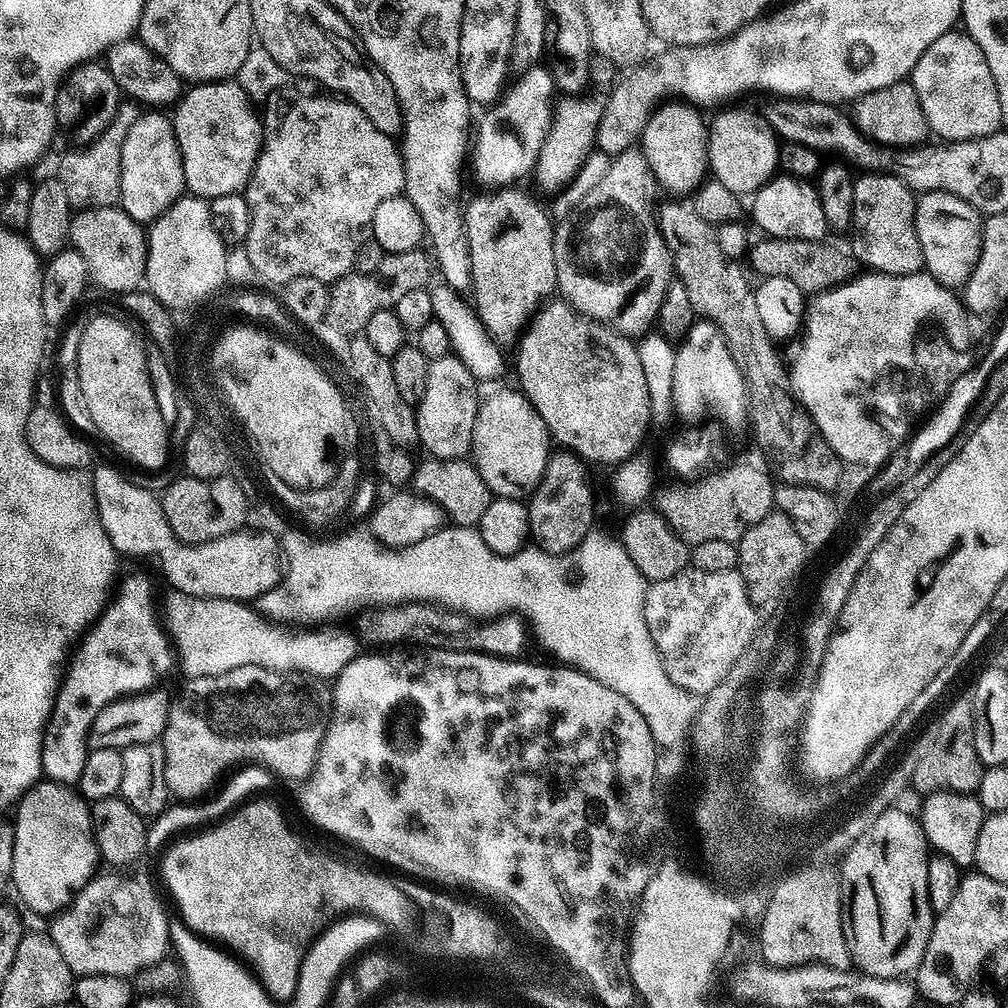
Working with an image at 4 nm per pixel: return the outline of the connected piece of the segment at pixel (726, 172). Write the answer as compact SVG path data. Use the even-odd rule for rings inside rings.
M728 106L723 110L717 111L720 112L717 114L713 120L710 120L710 127L708 129L708 166L711 172L711 175L718 182L722 182L722 186L726 186L726 190L730 190L733 192L735 196L739 196L741 198L751 197L762 185L767 182L767 180L771 180L774 173L778 168L778 137L775 132L772 131L771 128L768 127L767 124L764 123L763 115L757 114L756 116L752 112L747 112L744 108L732 108L736 106Z

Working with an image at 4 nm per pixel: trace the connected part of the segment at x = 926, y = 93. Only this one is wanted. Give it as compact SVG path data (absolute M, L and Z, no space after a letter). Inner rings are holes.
M963 30L947 32L930 42L926 54L914 66L910 83L918 96L918 106L922 106L929 133L941 136L941 141L977 140L1001 127L998 92L990 66L986 66L982 50Z

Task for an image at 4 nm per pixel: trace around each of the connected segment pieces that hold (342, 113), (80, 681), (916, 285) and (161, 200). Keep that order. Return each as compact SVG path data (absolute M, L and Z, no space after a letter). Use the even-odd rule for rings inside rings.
M273 94L263 101L262 107L262 139L260 141L260 153L256 159L256 165L252 171L252 177L248 180L248 186L246 189L246 195L248 198L248 205L250 206L250 234L248 239L244 241L242 248L243 251L248 251L248 264L261 276L264 280L269 280L270 283L276 284L275 286L283 286L287 280L293 280L294 278L302 278L303 276L309 276L310 278L318 278L325 282L335 282L341 280L349 272L353 271L352 263L356 257L356 250L362 243L362 235L360 236L360 228L367 229L372 223L374 218L374 210L378 210L378 206L382 202L386 202L386 198L394 198L401 195L404 191L404 160L400 157L400 149L397 141L393 137L386 135L382 130L378 130L378 126L374 126L374 122L370 122L370 118L366 118L366 114L362 114L362 110L358 110L358 106L354 106L343 98L333 98L328 94L320 94L324 96L304 96L301 100L283 100L280 94Z
M132 576L129 580L121 582L120 594L115 600L116 597L96 617L96 623L79 637L63 669L60 687L56 689L56 701L44 727L42 738L42 773L55 784L79 785L82 778L82 766L90 751L88 731L105 704L112 704L121 696L139 696L155 689L152 687L155 686L156 679L163 672L170 671L172 664L174 668L174 648L162 623L161 613L152 605L151 582L142 576Z
M869 271L864 275L868 276L857 275L837 288L815 293L807 301L799 333L800 345L796 348L792 369L787 369L786 384L796 403L807 413L811 427L817 433L820 431L821 438L838 459L876 470L888 459L885 448L881 443L868 444L868 436L862 436L868 434L868 428L856 424L854 410L850 410L852 424L848 428L848 408L844 408L844 400L840 400L844 398L844 384L840 384L844 380L844 366L848 366L848 370L854 370L852 366L856 366L852 348L856 344L860 348L870 346L870 338L886 338L882 342L897 344L901 350L913 349L920 322L926 320L942 322L943 337L954 349L965 349L968 338L961 322L966 316L961 299L953 289L937 283L928 273L883 276L880 272Z
M145 111L130 126L126 134L126 142L122 142L122 178L120 179L119 207L122 208L130 218L141 226L151 225L161 214L171 206L174 201L185 195L184 171L182 170L182 154L176 141L176 135L172 129L172 121L163 111Z

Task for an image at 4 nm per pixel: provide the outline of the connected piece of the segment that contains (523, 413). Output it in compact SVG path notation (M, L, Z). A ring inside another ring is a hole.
M515 387L512 388L500 388L497 392L492 392L489 396L485 395L481 399L474 422L470 449L470 463L476 468L482 482L486 482L493 497L505 500L519 500L525 493L530 494L534 491L540 485L540 479L544 476L550 455L548 427L544 425L542 418L525 398L523 392Z

